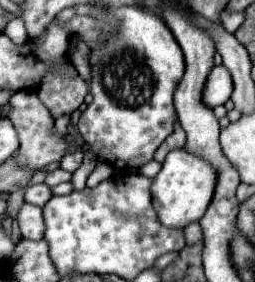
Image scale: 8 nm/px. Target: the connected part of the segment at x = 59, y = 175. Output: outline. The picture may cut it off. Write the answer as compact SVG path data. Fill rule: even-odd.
M61 167L55 169L55 171L51 171L51 173L47 173L47 179L45 179L45 183L49 187L55 187L55 185L59 185L63 181L71 181L71 173L65 171L65 169L61 169Z

